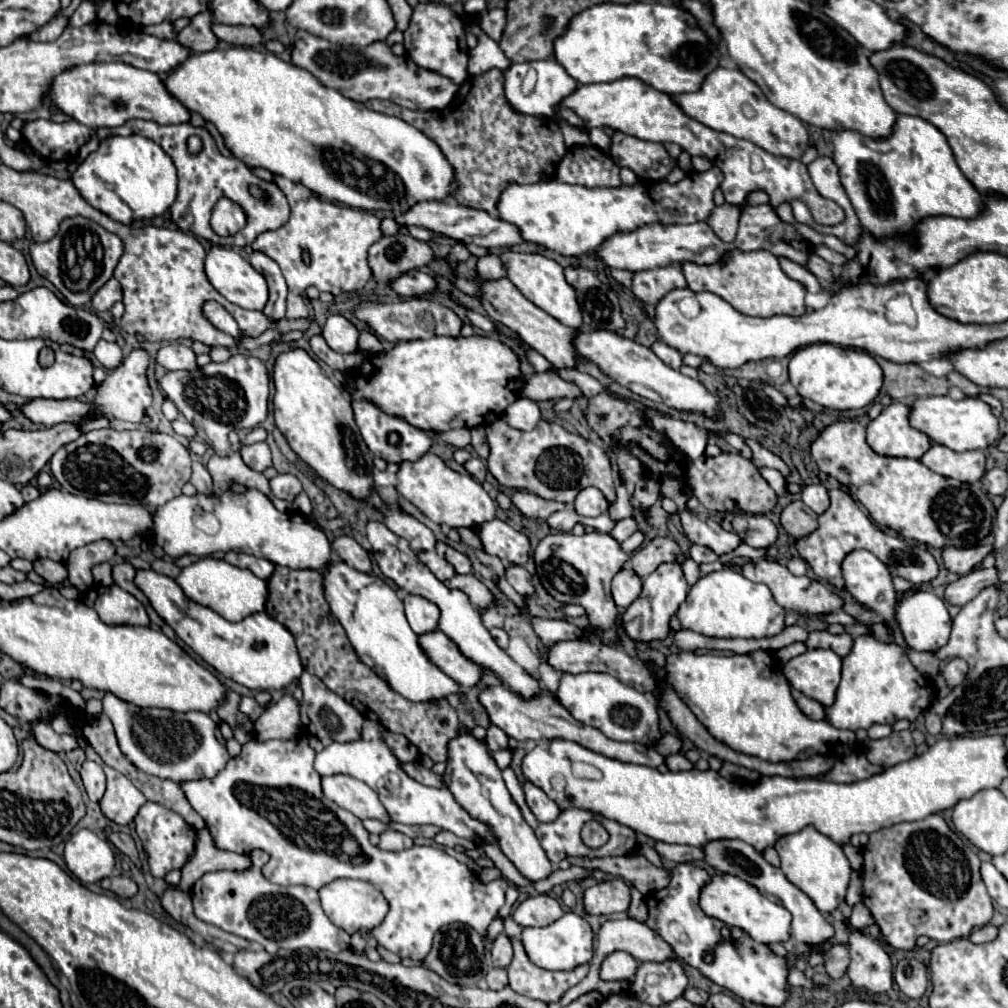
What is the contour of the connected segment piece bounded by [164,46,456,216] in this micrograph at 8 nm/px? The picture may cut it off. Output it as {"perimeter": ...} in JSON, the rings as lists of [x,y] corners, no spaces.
{"perimeter":[[[230,46],[230,48],[216,48],[212,52],[202,52],[202,54],[192,54],[186,62],[182,62],[174,72],[170,72],[170,76],[166,76],[166,86],[170,90],[170,94],[174,94],[190,112],[198,112],[202,114],[204,120],[212,122],[220,134],[224,136],[224,142],[226,146],[234,152],[236,158],[240,158],[244,164],[248,166],[258,166],[258,168],[266,168],[270,170],[272,174],[280,174],[296,184],[302,184],[306,186],[308,190],[312,190],[314,194],[326,198],[326,200],[336,200],[336,202],[342,202],[342,204],[348,204],[350,208],[360,208],[360,210],[382,210],[382,212],[388,212],[388,214],[404,214],[408,212],[414,204],[418,202],[426,202],[426,200],[446,200],[448,196],[452,196],[454,188],[456,188],[456,172],[452,168],[452,164],[446,160],[446,156],[442,154],[440,146],[430,140],[424,132],[420,132],[418,128],[410,126],[408,122],[396,118],[396,116],[386,116],[386,114],[380,114],[380,112],[374,112],[374,110],[368,110],[362,102],[356,102],[356,100],[350,100],[350,98],[344,98],[338,90],[332,90],[332,88],[326,88],[322,86],[308,70],[304,68],[298,68],[290,62],[284,62],[280,60],[278,56],[274,56],[272,52],[260,52],[260,50],[254,50],[254,48],[238,48],[238,46]]]}

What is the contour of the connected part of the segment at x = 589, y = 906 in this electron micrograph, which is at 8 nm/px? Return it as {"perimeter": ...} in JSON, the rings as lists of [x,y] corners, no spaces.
{"perimeter":[[[620,880],[598,882],[584,892],[584,910],[588,914],[614,914],[626,912],[630,906],[630,886]]]}

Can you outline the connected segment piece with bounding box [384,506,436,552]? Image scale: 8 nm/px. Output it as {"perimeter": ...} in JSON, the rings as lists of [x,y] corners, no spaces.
{"perimeter":[[[384,506],[384,522],[394,534],[406,538],[414,552],[422,552],[422,550],[434,552],[436,538],[432,530],[426,528],[416,518],[412,518],[410,514],[400,512],[396,506]]]}

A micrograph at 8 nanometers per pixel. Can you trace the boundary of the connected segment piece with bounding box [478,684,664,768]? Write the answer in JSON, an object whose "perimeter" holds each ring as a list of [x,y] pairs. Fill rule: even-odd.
{"perimeter":[[[488,686],[478,694],[480,704],[486,708],[490,722],[496,724],[498,728],[502,728],[510,738],[516,738],[518,742],[526,742],[526,740],[554,740],[554,738],[564,738],[564,740],[572,740],[578,742],[580,746],[598,752],[602,756],[620,760],[620,762],[630,762],[630,764],[642,764],[642,766],[650,766],[656,768],[660,764],[664,764],[664,758],[656,752],[656,748],[648,748],[642,744],[632,744],[632,742],[616,742],[606,738],[602,732],[598,732],[596,728],[590,728],[578,720],[574,720],[574,716],[546,690],[530,700],[524,700],[516,694],[512,694],[506,686]]]}

